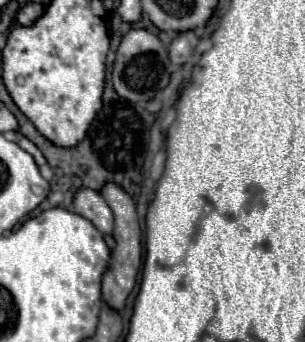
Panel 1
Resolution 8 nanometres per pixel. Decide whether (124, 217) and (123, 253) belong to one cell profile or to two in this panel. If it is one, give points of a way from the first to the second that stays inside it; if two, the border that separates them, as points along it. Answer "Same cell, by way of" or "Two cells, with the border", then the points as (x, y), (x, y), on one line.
Same cell, by way of (124, 235)

